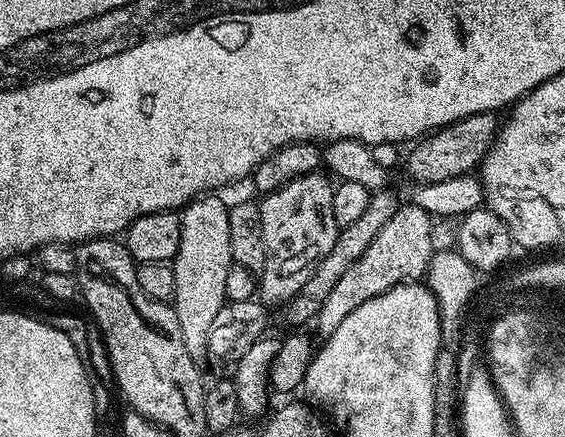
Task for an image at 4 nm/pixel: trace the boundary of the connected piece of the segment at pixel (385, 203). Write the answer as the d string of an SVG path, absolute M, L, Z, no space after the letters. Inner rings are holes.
M389 189L371 193L368 208L364 208L360 220L339 229L336 244L332 244L332 252L328 252L320 259L317 266L310 271L310 278L304 284L304 288L300 288L300 292L296 292L296 296L289 298L281 307L282 318L290 325L290 328L305 327L302 326L305 322L313 323L317 319L320 308L324 308L324 300L328 300L332 288L336 288L340 276L344 276L344 272L348 272L348 268L352 268L352 264L356 264L356 260L360 260L360 256L364 256L368 244L372 244L372 240L376 240L380 228L384 228L384 224L388 224L388 220L392 220L392 216L398 211L400 199L390 193Z

